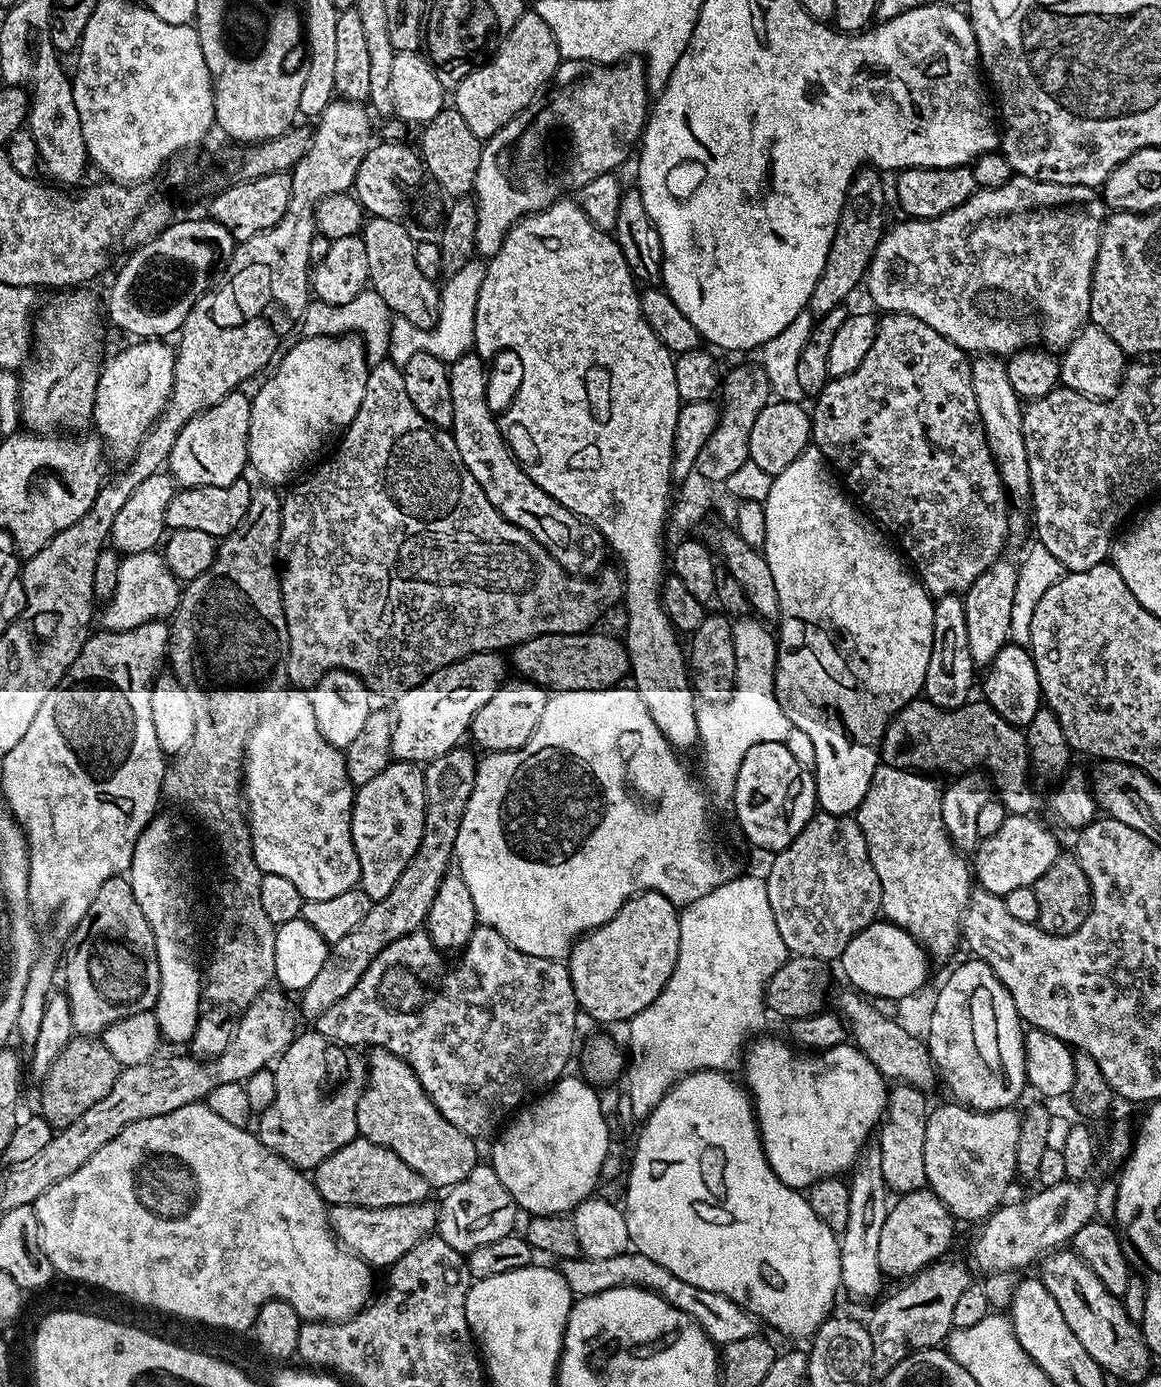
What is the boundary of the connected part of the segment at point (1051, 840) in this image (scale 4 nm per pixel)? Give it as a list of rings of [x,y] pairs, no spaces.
[[[1008,815],[1006,822],[998,829],[998,834],[986,836],[977,844],[970,867],[974,880],[979,887],[986,889],[995,896],[1010,894],[1010,890],[1031,888],[1054,866],[1056,859],[1062,855],[1062,848],[1056,841],[1056,836],[1035,815]]]

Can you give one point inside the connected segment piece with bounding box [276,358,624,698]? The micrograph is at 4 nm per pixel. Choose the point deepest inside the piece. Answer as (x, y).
(392, 562)

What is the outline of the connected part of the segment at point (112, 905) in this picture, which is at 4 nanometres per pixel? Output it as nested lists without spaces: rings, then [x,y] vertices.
[[[115,876],[102,882],[102,890],[98,890],[98,894],[94,894],[94,902],[90,902],[90,910],[86,910],[86,914],[80,919],[78,926],[72,929],[66,943],[68,943],[68,953],[64,956],[64,964],[62,960],[62,980],[64,976],[62,988],[70,1002],[70,1014],[74,1014],[74,1026],[79,1035],[99,1037],[114,1022],[118,1022],[130,1014],[142,1014],[155,1009],[160,989],[160,975],[158,974],[158,954],[154,946],[154,934],[146,922],[146,914],[142,914],[142,906],[138,906],[138,902],[134,898],[134,890],[130,886],[130,882],[124,876]]]

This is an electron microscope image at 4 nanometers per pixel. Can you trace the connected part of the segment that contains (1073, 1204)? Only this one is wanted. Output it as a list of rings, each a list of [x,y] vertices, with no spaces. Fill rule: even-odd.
[[[1065,1178],[1058,1186],[1040,1188],[1021,1204],[1005,1203],[983,1221],[980,1233],[972,1244],[976,1268],[983,1274],[996,1272],[1019,1273],[1032,1263],[1043,1261],[1049,1254],[1063,1249],[1082,1230],[1093,1223],[1096,1213],[1095,1183]]]

